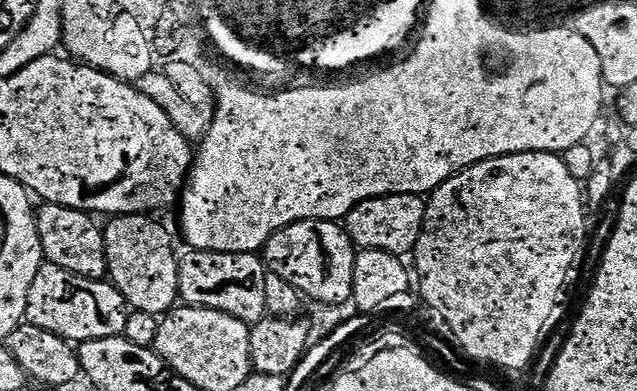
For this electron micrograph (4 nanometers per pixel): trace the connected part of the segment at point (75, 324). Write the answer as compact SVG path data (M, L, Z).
M45 264L38 276L34 276L26 318L31 325L46 328L74 344L83 344L121 337L127 331L129 313L128 301L111 281L88 278L61 266Z

